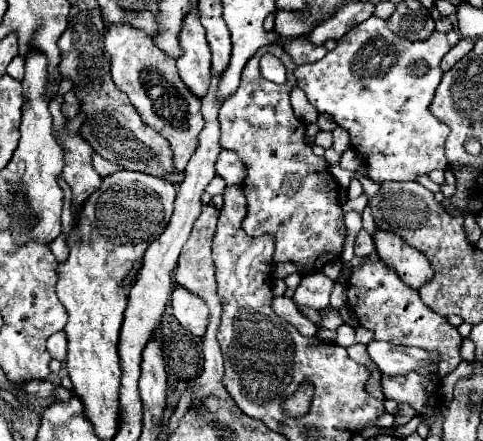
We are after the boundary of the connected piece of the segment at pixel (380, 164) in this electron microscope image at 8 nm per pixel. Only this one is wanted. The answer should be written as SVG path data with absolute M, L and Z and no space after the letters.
M369 17L361 25L355 25L345 37L339 39L337 47L329 51L321 61L299 65L295 69L297 85L307 93L307 99L319 113L327 113L333 121L347 129L351 135L353 149L367 161L367 175L375 183L383 181L413 181L417 175L427 175L433 169L447 169L445 139L449 127L437 121L429 113L433 93L441 83L441 59L451 49L445 33L433 31L425 41L407 41L389 31L387 23L379 17Z

